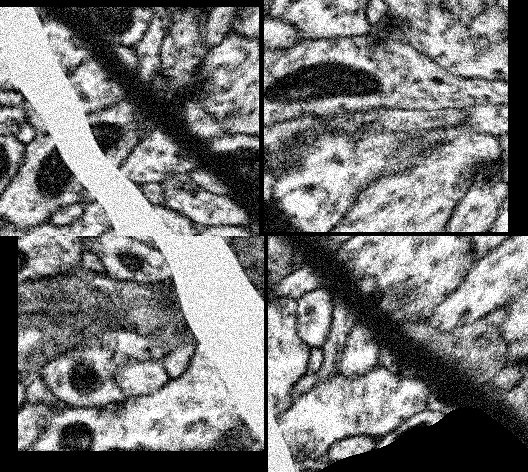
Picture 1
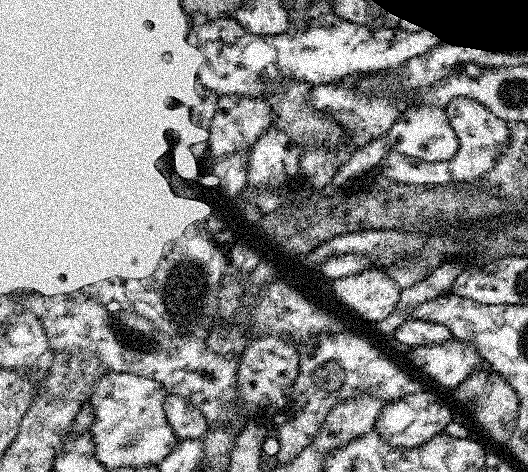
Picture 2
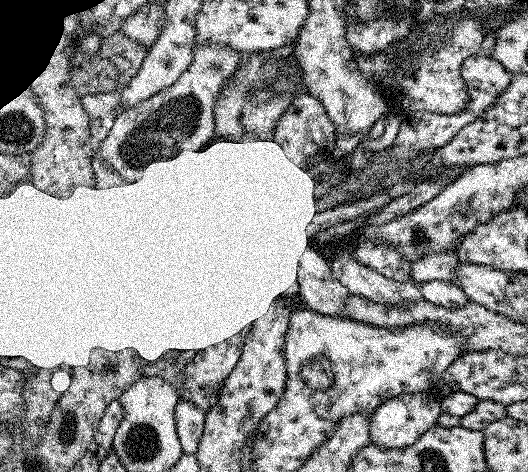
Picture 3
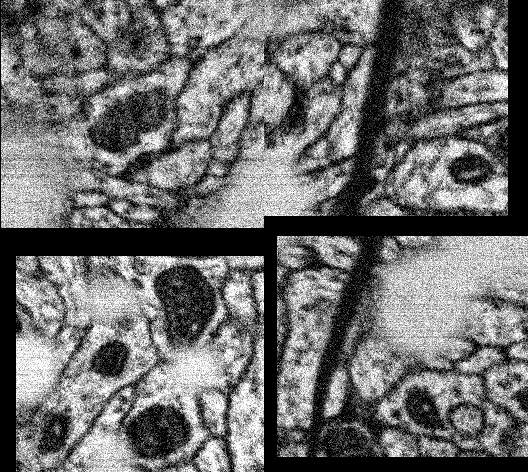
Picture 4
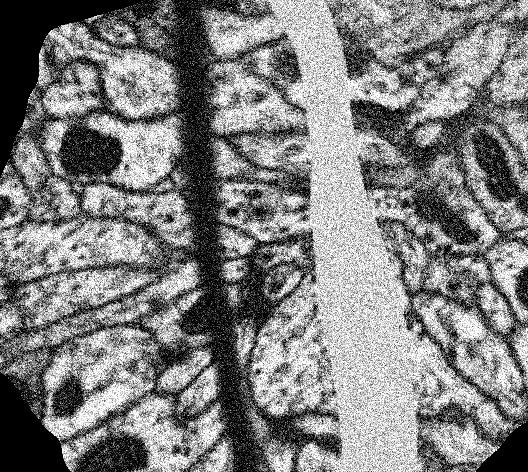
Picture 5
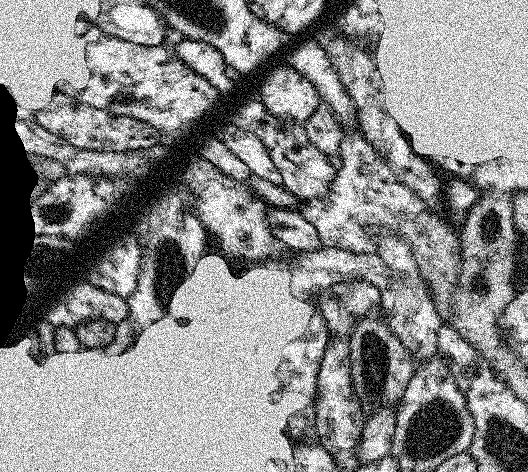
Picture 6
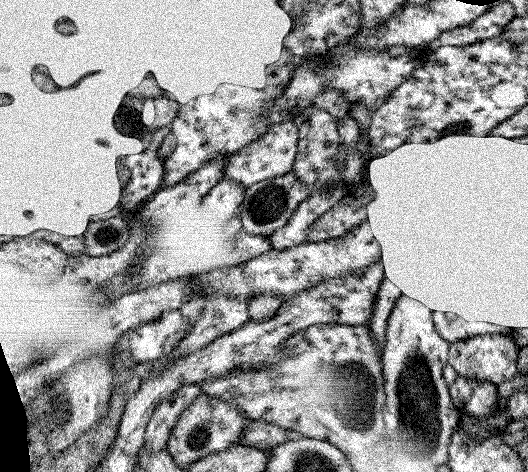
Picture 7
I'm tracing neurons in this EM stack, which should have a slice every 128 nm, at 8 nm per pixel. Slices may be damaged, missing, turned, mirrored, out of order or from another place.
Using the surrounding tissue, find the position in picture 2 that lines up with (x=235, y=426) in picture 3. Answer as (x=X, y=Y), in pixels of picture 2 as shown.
(x=236, y=422)

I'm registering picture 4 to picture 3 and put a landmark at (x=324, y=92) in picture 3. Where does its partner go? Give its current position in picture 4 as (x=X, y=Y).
(x=278, y=43)

